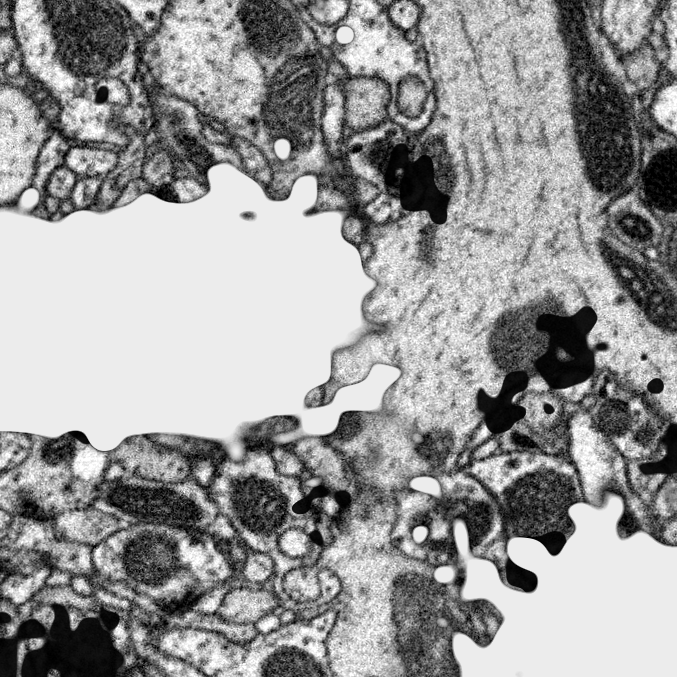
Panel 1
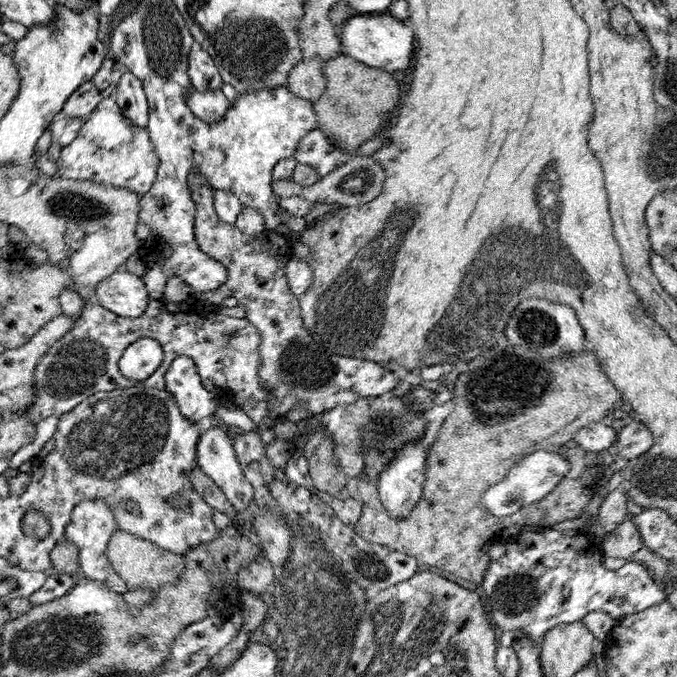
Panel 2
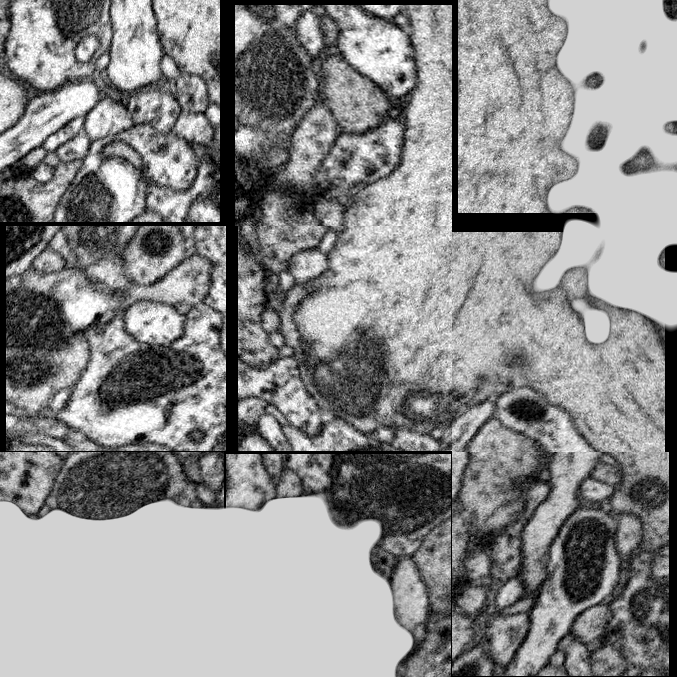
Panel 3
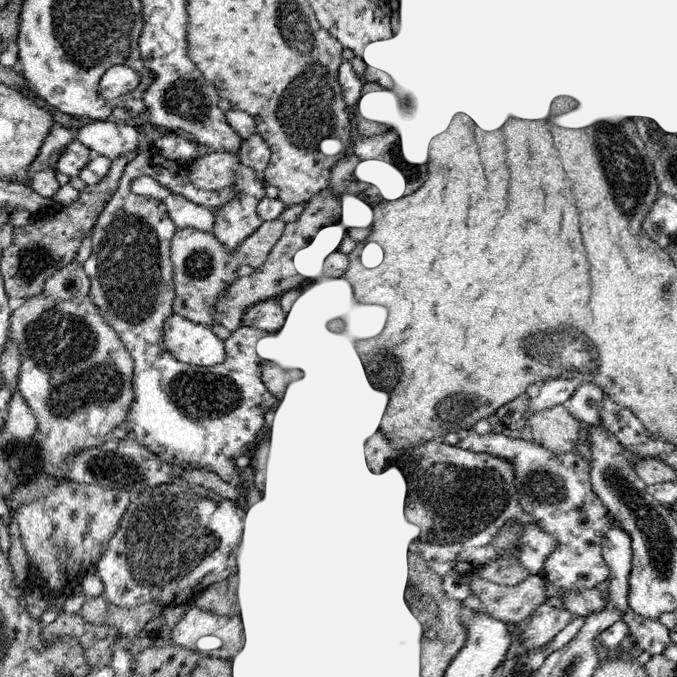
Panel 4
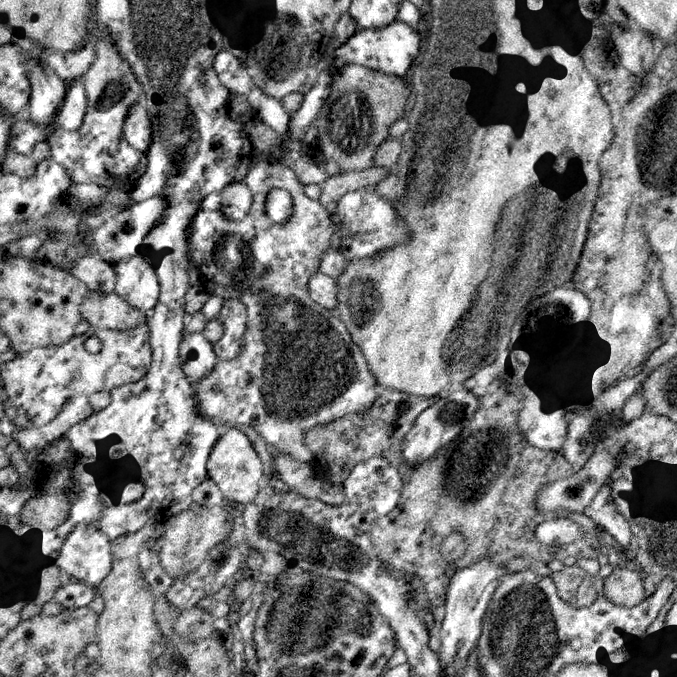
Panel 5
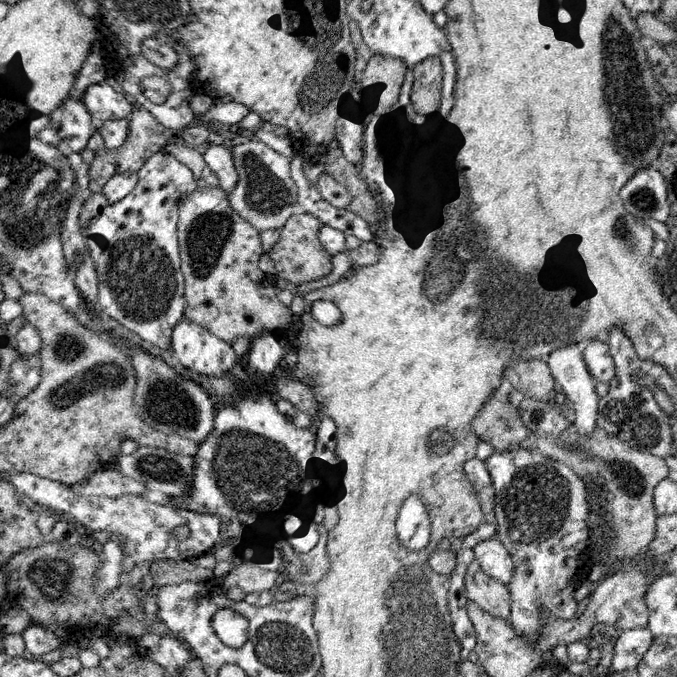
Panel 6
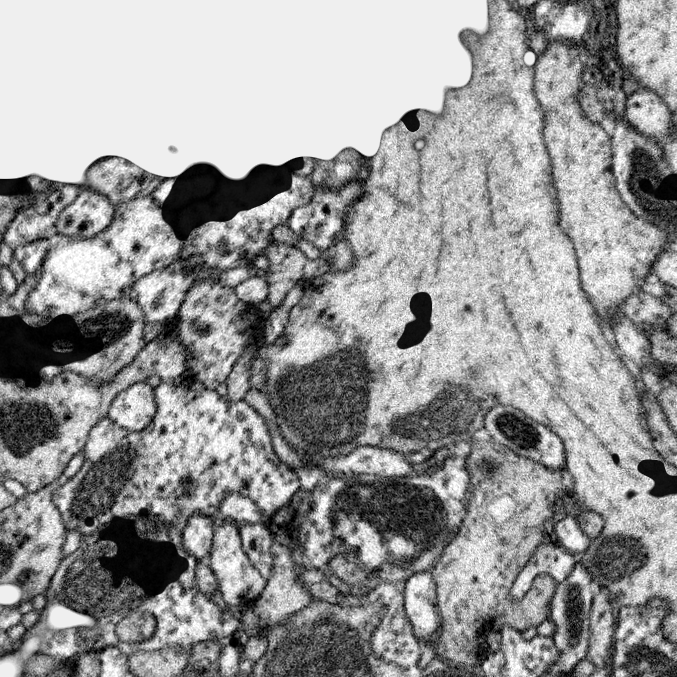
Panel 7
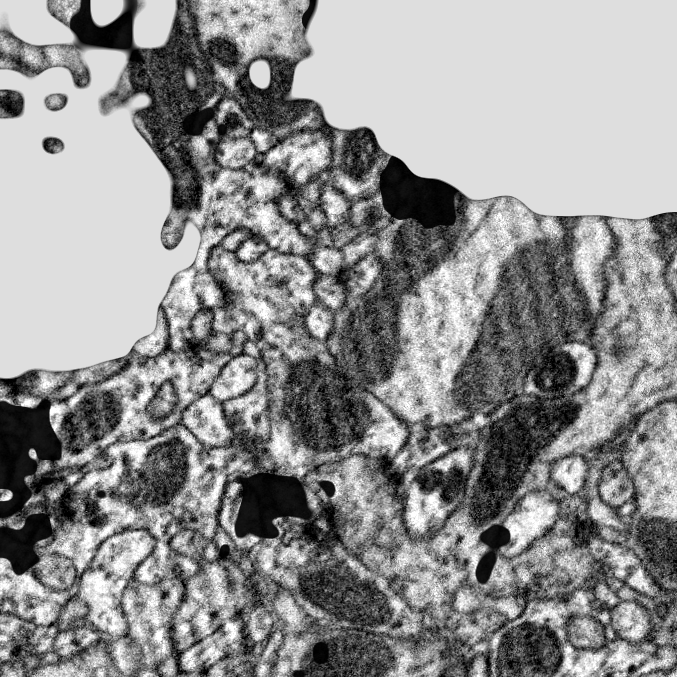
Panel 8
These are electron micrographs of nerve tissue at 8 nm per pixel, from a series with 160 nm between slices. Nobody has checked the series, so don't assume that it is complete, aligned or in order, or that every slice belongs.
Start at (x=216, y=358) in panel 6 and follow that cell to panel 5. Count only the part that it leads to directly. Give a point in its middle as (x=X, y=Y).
(x=136, y=281)

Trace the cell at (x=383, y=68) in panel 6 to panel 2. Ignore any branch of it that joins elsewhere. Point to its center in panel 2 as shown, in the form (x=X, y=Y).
(x=363, y=94)

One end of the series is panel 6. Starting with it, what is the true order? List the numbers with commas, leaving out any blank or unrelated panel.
6, 1, 4, 3, 7, 2, 8, 5

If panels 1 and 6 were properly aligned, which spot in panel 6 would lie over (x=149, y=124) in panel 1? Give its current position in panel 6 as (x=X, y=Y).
(x=191, y=97)

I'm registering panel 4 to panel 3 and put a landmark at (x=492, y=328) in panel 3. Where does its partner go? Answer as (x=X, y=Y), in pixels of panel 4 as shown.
(x=553, y=328)

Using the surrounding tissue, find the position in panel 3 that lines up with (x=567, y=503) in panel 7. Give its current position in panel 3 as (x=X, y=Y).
(x=583, y=461)

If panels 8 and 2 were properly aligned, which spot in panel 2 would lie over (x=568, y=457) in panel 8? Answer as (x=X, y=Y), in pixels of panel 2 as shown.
(x=580, y=417)

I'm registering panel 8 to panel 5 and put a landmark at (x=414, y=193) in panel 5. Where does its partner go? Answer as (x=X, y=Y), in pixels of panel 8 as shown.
(x=421, y=238)

